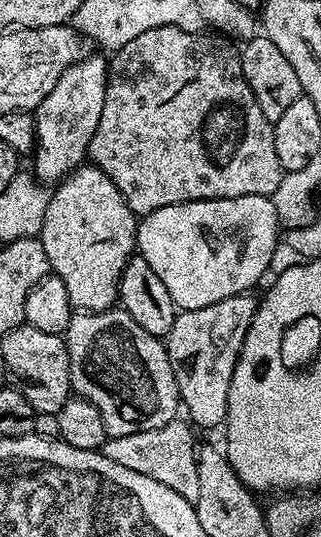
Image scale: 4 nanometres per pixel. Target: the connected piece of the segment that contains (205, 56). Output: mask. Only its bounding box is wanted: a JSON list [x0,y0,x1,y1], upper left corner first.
[88,26,284,215]

